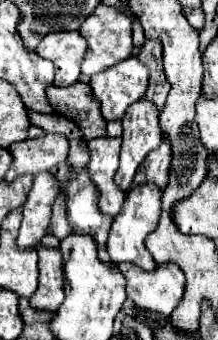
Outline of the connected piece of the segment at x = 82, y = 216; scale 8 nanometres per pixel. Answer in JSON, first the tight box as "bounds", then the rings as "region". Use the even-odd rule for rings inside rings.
{"bounds":[68,168,114,234],"region":[[[82,168],[78,178],[78,186],[68,200],[68,222],[72,232],[78,234],[108,234],[114,218],[106,216],[98,208],[98,190],[94,182],[88,178],[86,168]]]}

